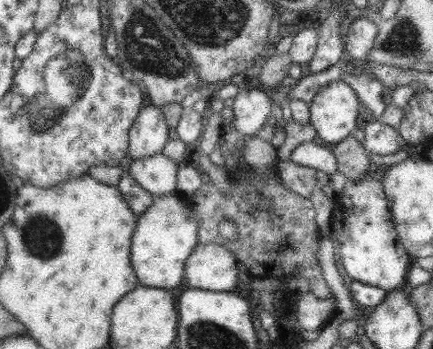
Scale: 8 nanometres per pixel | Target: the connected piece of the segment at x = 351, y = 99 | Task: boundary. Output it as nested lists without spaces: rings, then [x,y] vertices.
[[[342,79],[319,89],[310,105],[310,125],[317,137],[332,146],[357,128],[359,98]]]

